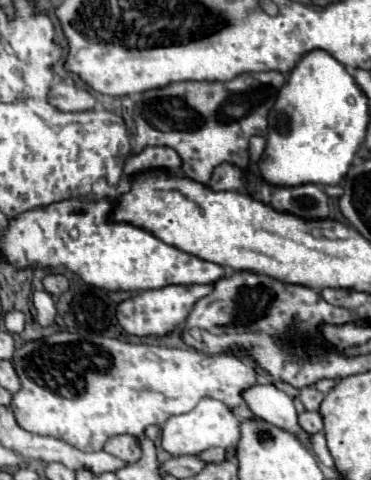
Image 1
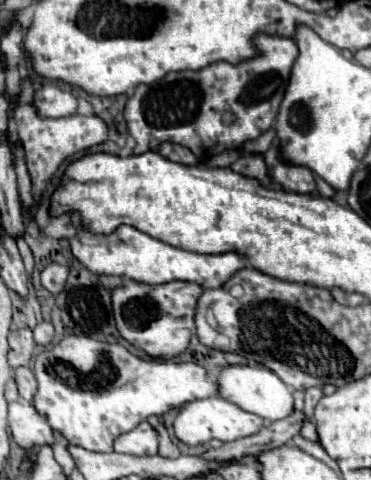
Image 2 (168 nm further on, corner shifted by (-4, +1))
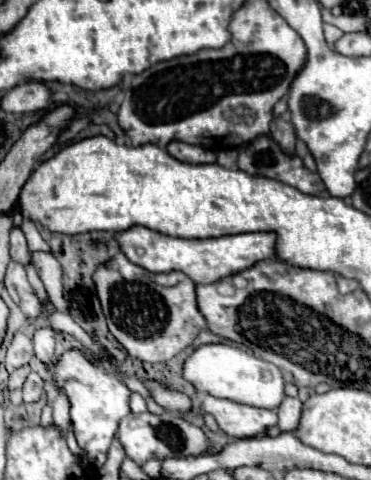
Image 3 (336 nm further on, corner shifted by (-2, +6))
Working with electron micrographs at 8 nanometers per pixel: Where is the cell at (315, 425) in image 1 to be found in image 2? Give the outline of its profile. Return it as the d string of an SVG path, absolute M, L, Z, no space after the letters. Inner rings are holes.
M294 412L288 418L268 422L258 434L252 434L248 438L240 438L234 442L226 442L222 448L216 448L216 450L210 448L202 456L208 460L236 460L246 454L260 454L272 448L292 444L292 438L300 432L302 420L304 420L304 414Z

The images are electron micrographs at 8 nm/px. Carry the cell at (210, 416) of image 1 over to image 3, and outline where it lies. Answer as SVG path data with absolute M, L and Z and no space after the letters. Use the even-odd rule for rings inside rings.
M206 395L202 403L202 413L212 415L226 435L238 439L258 437L266 431L266 427L278 423L276 411L240 405L230 399L218 399L212 395Z

